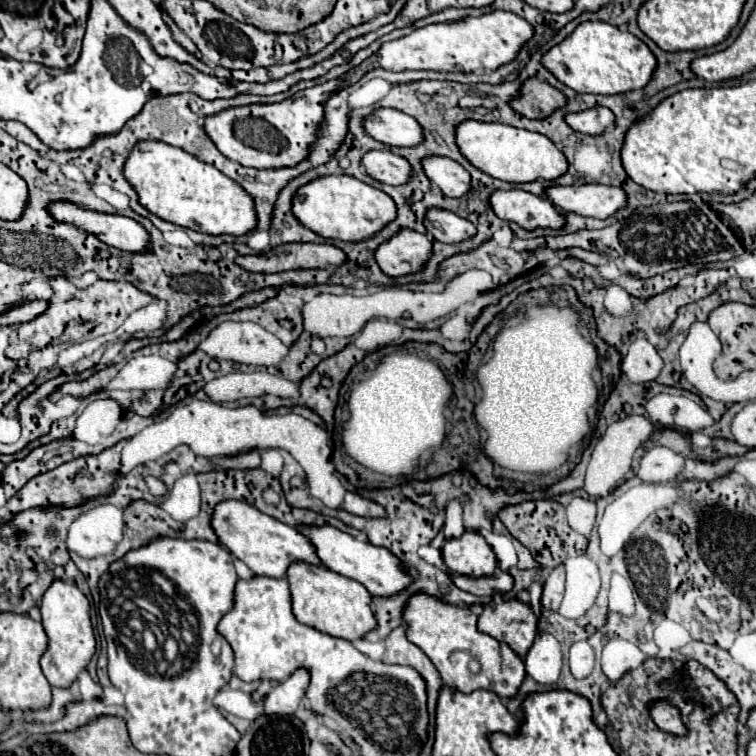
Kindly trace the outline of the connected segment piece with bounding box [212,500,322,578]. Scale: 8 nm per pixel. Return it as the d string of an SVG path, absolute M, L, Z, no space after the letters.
M224 500L216 506L212 526L216 536L220 538L220 544L230 550L232 556L242 560L248 568L252 568L258 576L270 576L270 578L286 578L286 570L292 562L300 560L306 564L322 566L314 544L296 528L278 522L272 516L266 516L258 508L240 502L240 500Z

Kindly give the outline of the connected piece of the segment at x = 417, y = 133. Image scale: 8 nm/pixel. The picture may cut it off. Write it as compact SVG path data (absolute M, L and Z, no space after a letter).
M392 108L376 110L364 120L364 128L374 140L390 146L418 146L424 138L416 118Z

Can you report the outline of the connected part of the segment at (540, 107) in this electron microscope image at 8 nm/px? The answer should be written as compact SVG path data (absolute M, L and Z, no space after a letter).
M530 78L528 82L524 82L522 96L518 100L512 100L512 108L518 114L526 118L536 118L536 120L548 118L554 110L562 108L564 104L566 104L566 96L558 88L546 82L540 82L536 78Z

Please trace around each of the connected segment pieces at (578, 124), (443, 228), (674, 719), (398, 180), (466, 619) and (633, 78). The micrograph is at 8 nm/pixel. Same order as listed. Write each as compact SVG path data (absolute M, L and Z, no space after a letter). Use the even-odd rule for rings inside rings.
M590 108L578 114L568 114L566 122L582 134L590 134L590 136L600 136L604 134L606 128L614 126L614 114L608 108Z
M432 208L426 212L424 226L438 242L444 242L444 244L456 244L476 234L476 226L470 220L440 208Z
M666 700L652 704L650 714L652 714L654 722L658 724L658 728L672 732L672 734L686 734L686 726L682 724L678 710L674 706L670 706Z
M372 150L362 158L362 166L366 172L384 184L400 186L406 184L412 176L412 166L408 164L406 158L386 152L386 150Z
M416 594L410 598L404 610L404 620L408 626L408 640L416 644L432 660L446 686L464 694L484 688L498 694L500 698L516 696L526 676L522 658L516 656L506 642L498 642L488 634L480 634L476 630L478 616L468 606L450 606L438 598ZM472 658L480 662L478 674L472 674L468 668L468 662Z
M584 22L564 42L560 42L550 52L546 52L542 58L542 64L562 84L566 84L568 88L572 88L580 94L584 94L584 92L588 92L588 94L624 94L630 90L640 90L650 82L650 78L656 70L656 56L642 40L638 40L630 32L622 32L616 26L606 24L606 22Z

